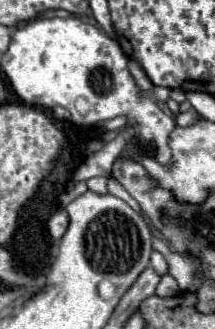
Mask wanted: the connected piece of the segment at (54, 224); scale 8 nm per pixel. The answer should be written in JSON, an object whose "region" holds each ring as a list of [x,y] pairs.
{"region":[[[58,209],[52,217],[50,217],[50,221],[48,221],[48,231],[50,231],[50,235],[52,235],[52,239],[60,239],[64,233],[66,233],[66,229],[68,229],[68,213],[64,211],[64,209]]]}

